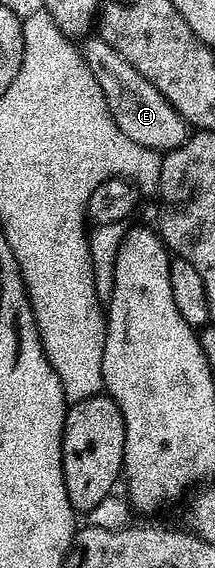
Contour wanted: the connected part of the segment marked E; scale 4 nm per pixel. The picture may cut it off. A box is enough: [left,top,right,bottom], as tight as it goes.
[81,36,188,152]

